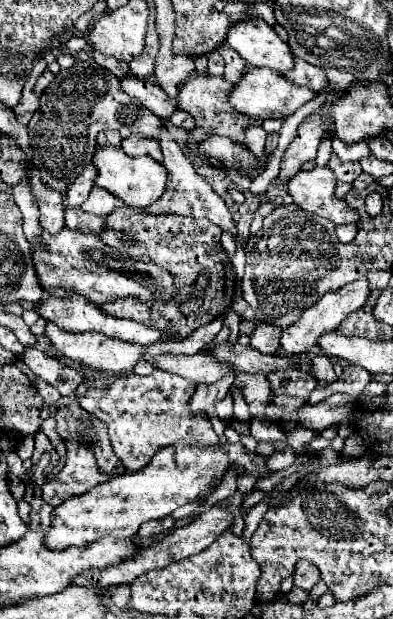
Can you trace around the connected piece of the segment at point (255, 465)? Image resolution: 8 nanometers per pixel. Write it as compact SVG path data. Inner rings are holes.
M178 441L160 449L152 461L134 473L112 477L110 483L96 485L82 495L70 497L52 511L50 531L44 535L48 549L64 549L72 545L86 545L106 535L130 539L138 533L140 525L152 519L162 519L174 509L192 503L200 493L212 491L224 477L226 465L238 463L246 473L264 473L266 457L248 453L240 443L230 445L200 445L198 441Z

